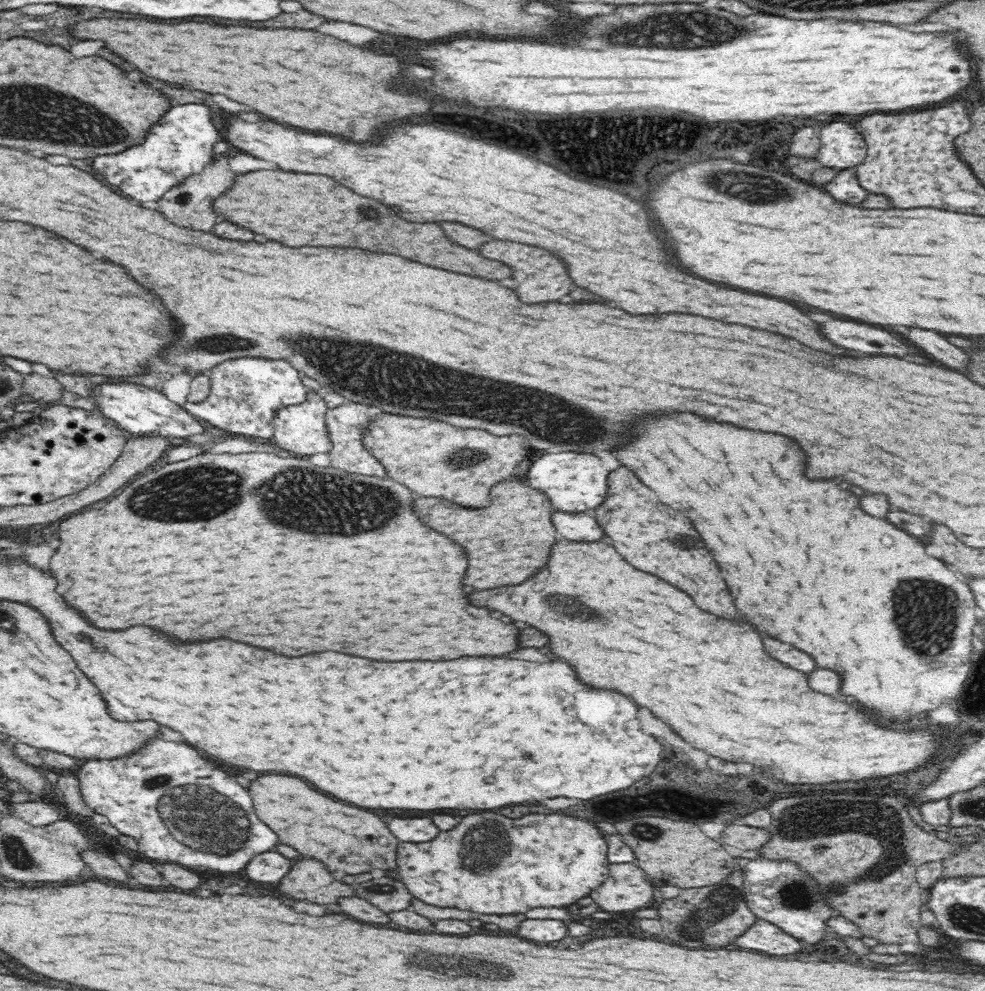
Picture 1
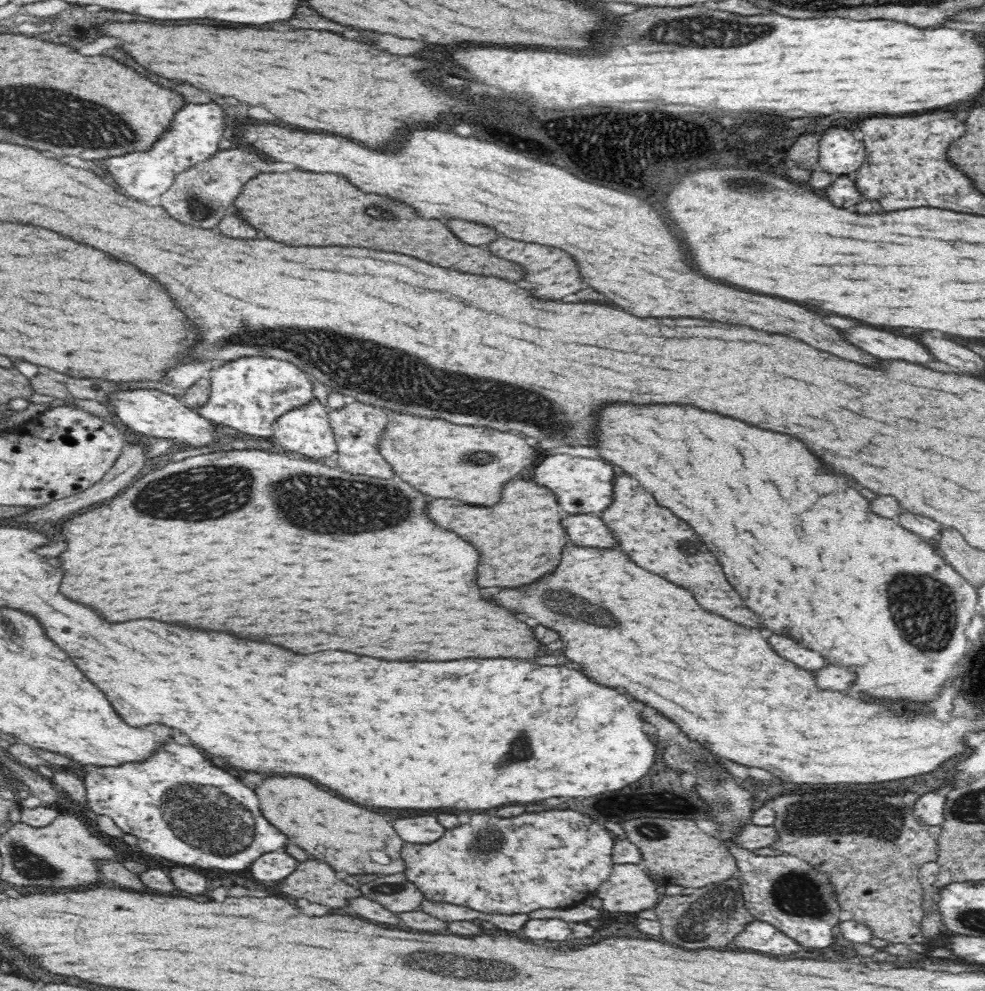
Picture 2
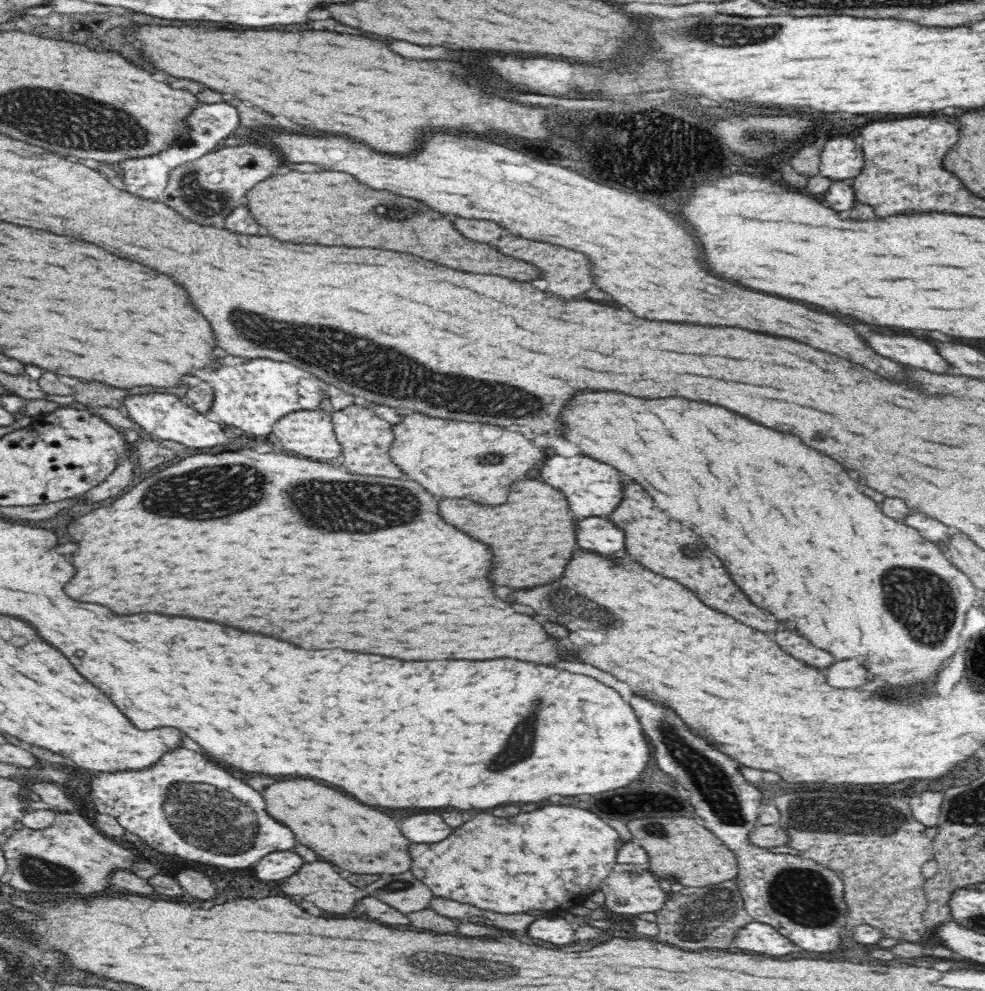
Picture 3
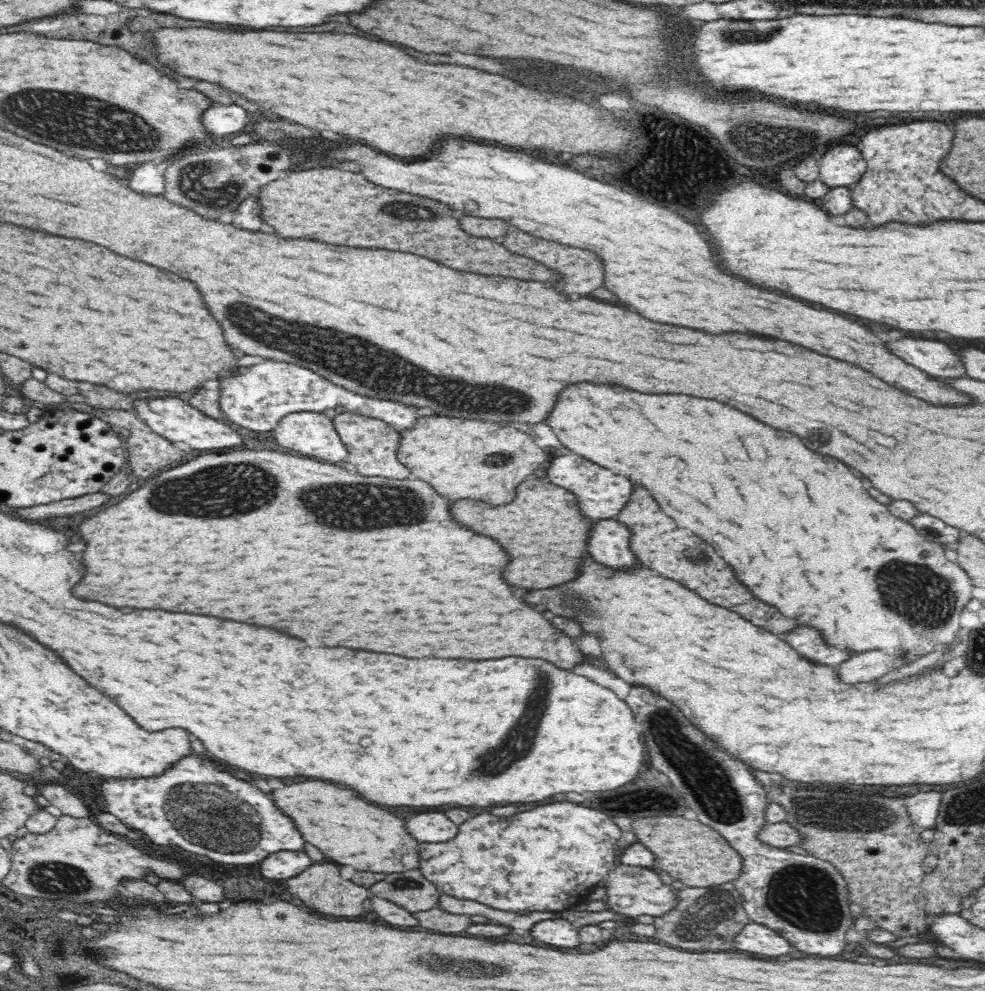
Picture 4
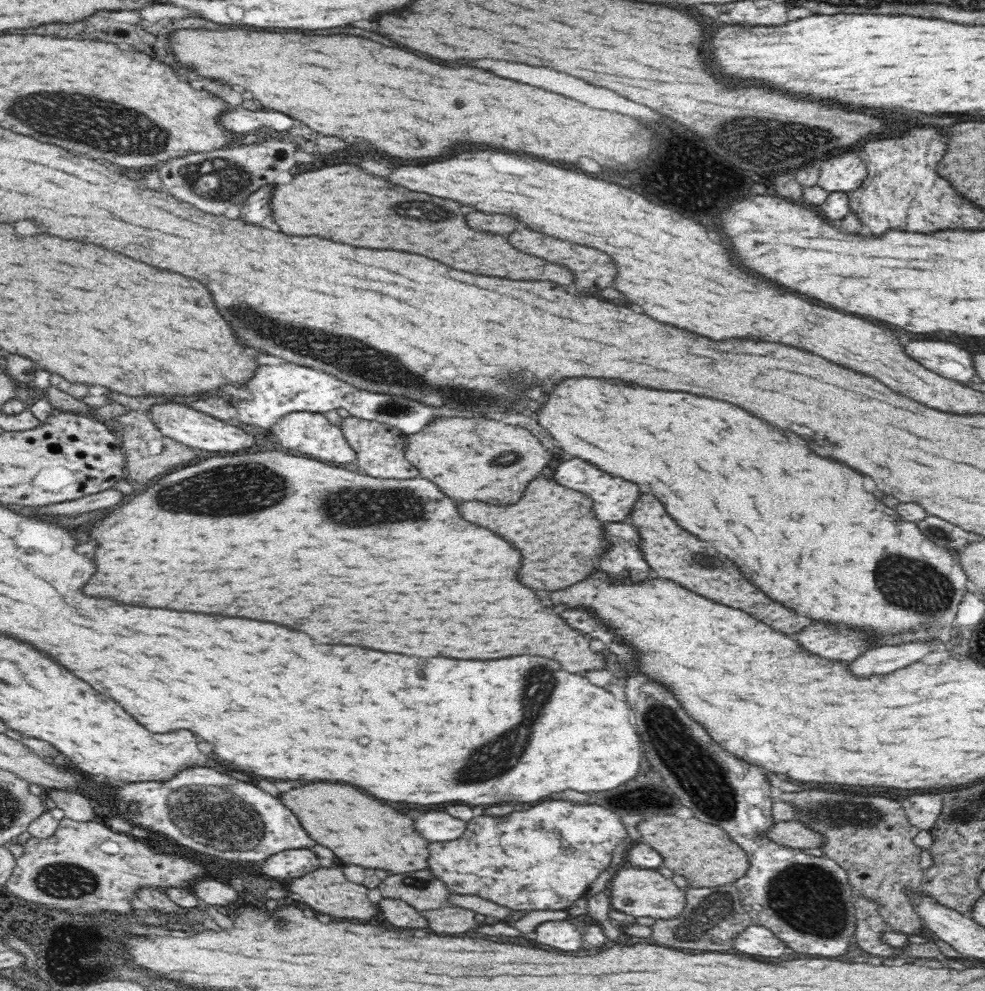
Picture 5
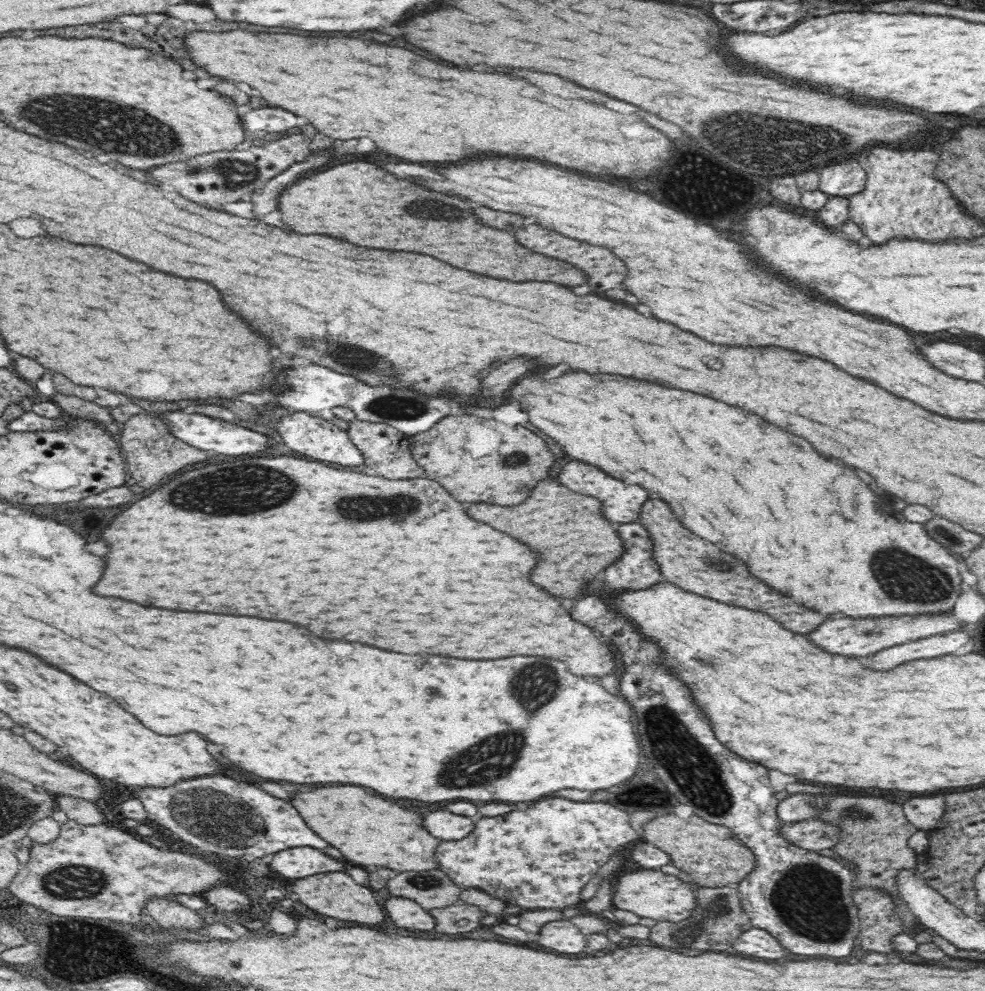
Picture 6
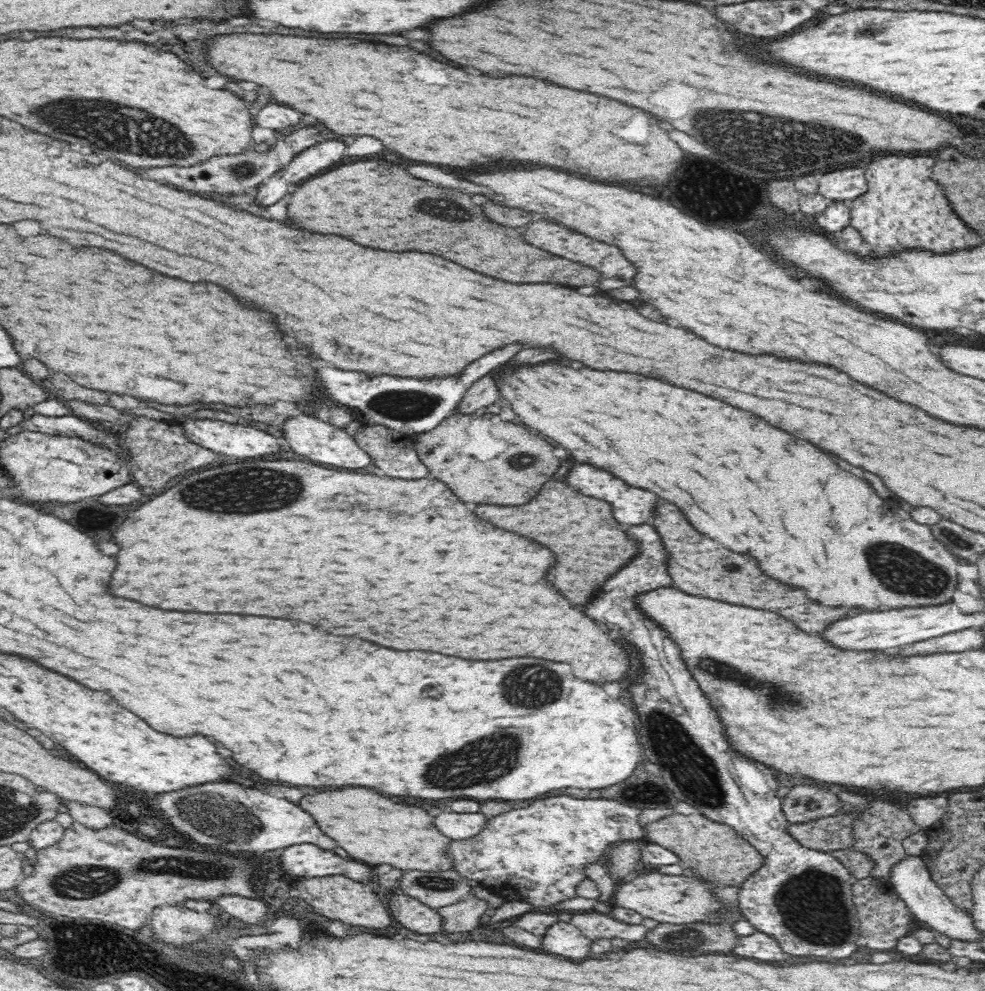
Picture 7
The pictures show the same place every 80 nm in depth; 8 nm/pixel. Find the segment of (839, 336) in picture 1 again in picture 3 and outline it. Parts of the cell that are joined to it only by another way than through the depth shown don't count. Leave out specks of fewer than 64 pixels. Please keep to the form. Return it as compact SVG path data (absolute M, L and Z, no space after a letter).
M870 334L864 336L864 340L870 344L874 352L892 358L896 362L938 372L938 374L944 374L948 370L948 362L936 352L932 344L924 340L912 336L886 336L886 334Z

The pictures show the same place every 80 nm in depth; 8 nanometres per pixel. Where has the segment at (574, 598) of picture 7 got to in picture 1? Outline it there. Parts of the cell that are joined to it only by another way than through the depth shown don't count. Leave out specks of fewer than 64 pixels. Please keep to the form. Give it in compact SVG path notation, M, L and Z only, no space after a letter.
M500 482L494 486L494 490L490 490L490 502L490 506L480 510L460 508L448 500L438 498L418 498L414 502L418 508L418 518L428 528L438 530L466 550L468 568L464 584L476 590L490 590L524 582L546 564L550 546L562 538L552 526L550 514L554 508L544 493L536 492L536 489L522 482Z

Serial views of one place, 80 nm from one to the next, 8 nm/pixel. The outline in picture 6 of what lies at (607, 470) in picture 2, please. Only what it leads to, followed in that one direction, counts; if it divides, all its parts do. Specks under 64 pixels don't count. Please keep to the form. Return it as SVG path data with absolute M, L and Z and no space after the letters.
M572 460L568 462L562 472L560 472L560 478L558 478L564 486L568 486L570 490L574 492L580 492L580 494L588 494L588 496L594 496L602 502L602 514L604 518L608 518L610 522L620 522L626 524L626 522L638 522L640 520L640 508L642 504L646 502L648 498L648 492L640 486L632 486L632 484L626 484L626 482L620 482L612 476L608 476L606 472L590 466L590 464L584 464L584 462L578 462L578 460Z

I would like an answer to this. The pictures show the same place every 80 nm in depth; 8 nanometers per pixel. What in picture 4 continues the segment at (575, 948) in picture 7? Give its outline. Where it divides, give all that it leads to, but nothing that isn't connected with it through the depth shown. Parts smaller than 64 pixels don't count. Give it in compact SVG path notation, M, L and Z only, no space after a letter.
M566 920L538 922L532 928L532 936L538 942L550 944L550 946L558 946L558 948L574 948L576 944L580 944L578 930L570 922L566 922Z

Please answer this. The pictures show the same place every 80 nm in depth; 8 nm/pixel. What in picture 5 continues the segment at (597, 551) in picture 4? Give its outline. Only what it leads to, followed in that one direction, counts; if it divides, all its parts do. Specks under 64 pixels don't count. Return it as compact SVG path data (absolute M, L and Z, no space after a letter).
M606 522L602 526L602 538L606 538L612 546L606 554L602 554L600 570L622 582L640 582L654 576L654 571L639 550L638 532L634 526L620 522Z

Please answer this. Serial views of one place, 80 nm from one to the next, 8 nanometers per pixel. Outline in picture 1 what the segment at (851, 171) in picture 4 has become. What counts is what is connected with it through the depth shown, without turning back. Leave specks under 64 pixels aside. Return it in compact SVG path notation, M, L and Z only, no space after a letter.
M830 122L818 130L821 142L817 159L831 169L852 169L864 162L867 142L861 132L848 122Z

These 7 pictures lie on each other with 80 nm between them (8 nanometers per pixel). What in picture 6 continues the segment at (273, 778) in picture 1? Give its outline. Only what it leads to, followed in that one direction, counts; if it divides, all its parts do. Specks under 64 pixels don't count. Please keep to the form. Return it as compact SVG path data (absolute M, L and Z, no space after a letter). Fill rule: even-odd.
M322 786L322 788L312 788L308 792L298 792L292 796L290 804L302 814L306 824L320 836L324 838L330 846L338 848L344 858L362 864L362 866L384 866L398 870L395 873L406 871L426 871L438 869L438 863L434 862L434 850L440 844L438 838L430 836L422 828L422 816L410 810L404 810L390 800L382 800L378 796L368 794L364 788L358 786ZM364 822L368 822L368 838L364 840Z

